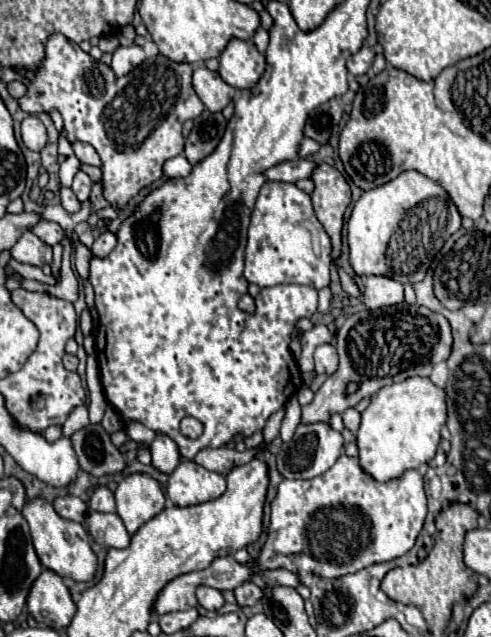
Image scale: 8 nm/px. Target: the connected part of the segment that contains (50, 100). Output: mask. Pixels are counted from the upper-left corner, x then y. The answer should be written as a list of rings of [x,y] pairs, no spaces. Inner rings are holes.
[[[61,33],[47,37],[45,57],[31,73],[33,79],[19,103],[21,109],[27,113],[57,109],[63,117],[67,139],[93,145],[103,159],[103,193],[119,207],[125,207],[143,187],[157,181],[167,159],[183,153],[181,127],[205,109],[193,91],[193,67],[189,63],[175,63],[157,55],[145,59],[125,77],[115,77],[109,65],[95,61]]]

